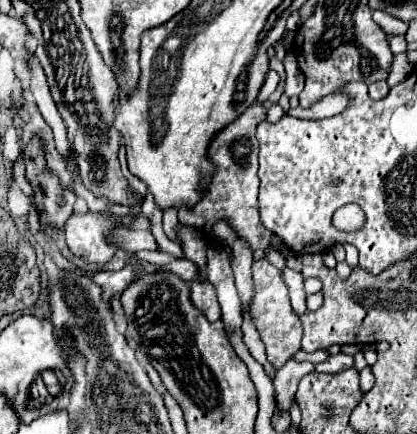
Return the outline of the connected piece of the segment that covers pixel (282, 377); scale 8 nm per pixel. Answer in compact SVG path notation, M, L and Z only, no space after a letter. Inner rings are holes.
M289 359L281 369L275 371L273 377L273 387L275 387L275 401L277 407L283 411L291 411L293 403L295 403L295 393L297 393L297 385L299 379L307 373L313 371L313 363L299 363L295 359Z

